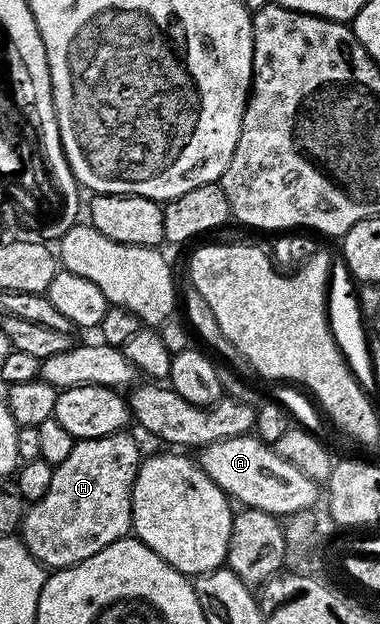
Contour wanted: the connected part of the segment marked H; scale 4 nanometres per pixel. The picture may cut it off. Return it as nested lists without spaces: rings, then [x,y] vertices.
[[[129,431],[113,432],[104,438],[88,438],[75,440],[72,454],[64,458],[64,462],[54,465],[52,483],[48,486],[44,498],[33,501],[26,509],[20,525],[20,539],[30,554],[36,557],[47,569],[57,570],[71,568],[84,558],[92,558],[92,554],[100,554],[104,546],[112,546],[112,542],[125,540],[131,535],[132,522],[132,490],[136,482],[138,465],[144,459],[144,452],[129,436]]]

